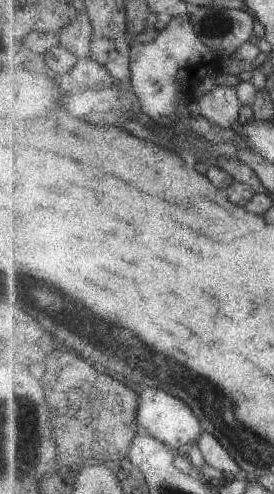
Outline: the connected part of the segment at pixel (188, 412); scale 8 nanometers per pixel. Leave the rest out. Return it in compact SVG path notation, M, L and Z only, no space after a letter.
M145 388L140 395L140 412L138 423L142 433L149 433L154 438L164 442L170 449L178 451L181 446L198 441L203 435L203 426L193 408L189 408L181 398L159 390L159 388Z

